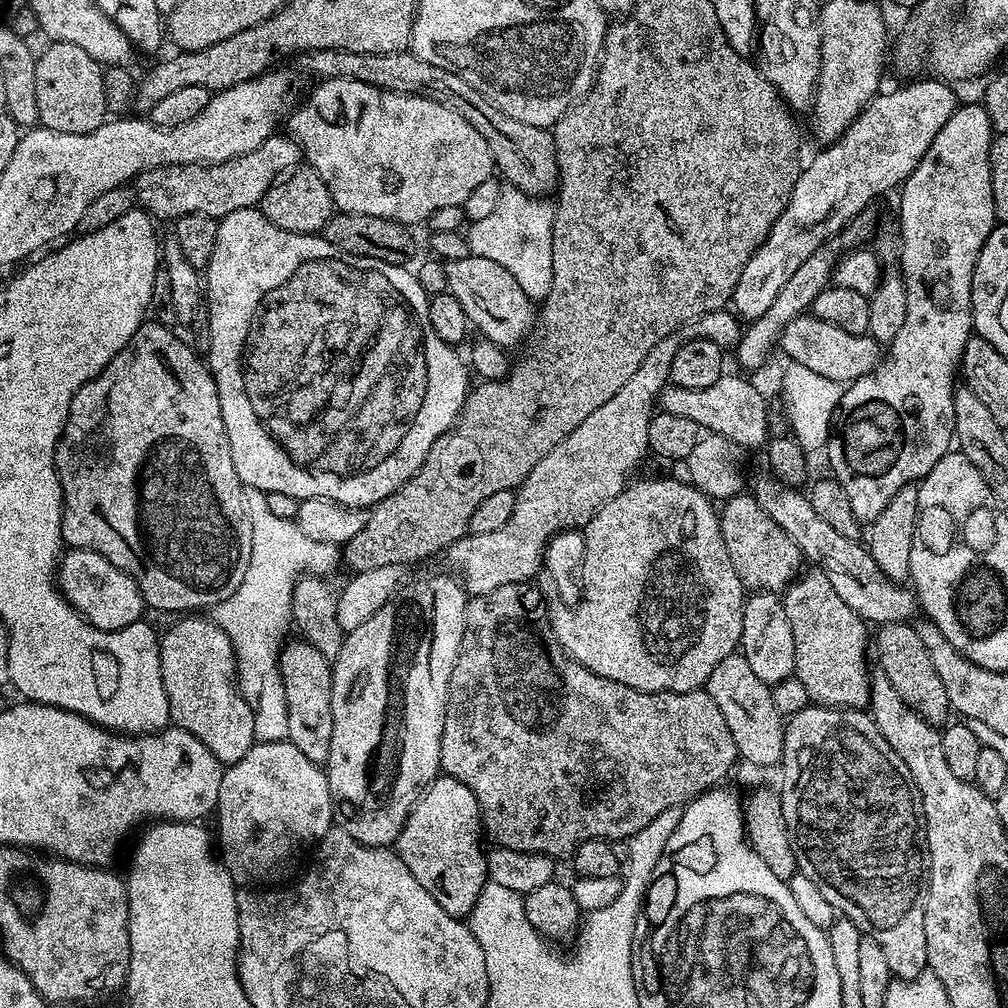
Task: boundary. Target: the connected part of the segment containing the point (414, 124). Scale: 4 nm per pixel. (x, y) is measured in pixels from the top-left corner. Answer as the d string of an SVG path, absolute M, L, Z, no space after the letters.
M325 80L317 85L317 88L312 92L312 97L296 113L293 111L287 117L287 120L289 119L287 131L291 138L300 145L307 167L314 169L318 178L322 178L322 182L326 182L326 190L330 190L333 205L341 213L353 212L363 216L386 218L405 226L423 225L435 211L445 209L446 206L462 206L466 202L466 198L470 198L470 194L474 194L474 189L479 184L493 179L492 155L482 134L478 134L478 130L474 130L474 126L470 126L470 122L466 122L466 118L454 114L454 110L450 110L445 104L429 100L427 96L407 96L401 92L387 92L378 86L370 86L366 82L354 82L353 80Z

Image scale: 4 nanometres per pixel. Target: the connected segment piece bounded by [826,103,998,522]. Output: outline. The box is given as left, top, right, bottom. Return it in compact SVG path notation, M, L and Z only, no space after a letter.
M968 104L957 107L956 113L938 130L938 138L930 142L930 150L918 162L918 166L904 181L899 189L900 195L900 265L898 271L904 280L906 290L906 322L902 322L902 330L898 330L898 338L894 338L892 343L887 345L886 355L879 361L877 367L873 368L867 376L851 381L850 386L843 389L838 409L838 419L834 424L834 431L828 437L826 453L828 452L828 464L832 467L831 475L846 490L846 498L850 498L850 510L856 515L860 522L871 522L886 510L886 506L892 501L894 496L903 488L915 485L924 479L931 472L937 462L953 447L954 429L956 427L956 394L958 387L958 369L960 359L964 353L964 347L969 336L973 335L972 326L972 275L974 266L978 262L978 254L986 242L986 238L996 227L998 221L994 210L992 187L990 186L990 162L988 154L994 139L992 123L984 108L979 104Z

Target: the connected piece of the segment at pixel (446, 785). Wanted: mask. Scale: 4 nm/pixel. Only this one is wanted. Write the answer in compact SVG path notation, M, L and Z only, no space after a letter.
M443 774L437 775L436 779L420 793L420 798L412 808L412 813L406 818L406 822L400 831L400 837L397 838L394 845L394 851L400 857L400 861L410 870L410 874L414 874L414 878L418 878L418 882L422 882L422 890L426 890L430 894L430 898L434 898L434 902L438 902L438 906L442 906L442 910L446 910L446 914L457 918L471 917L474 910L474 902L478 902L478 894L482 894L485 884L488 883L488 862L486 859L485 849L480 849L480 836L482 840L482 825L480 822L480 807L474 798L471 788L462 786L462 782L458 782L453 776Z

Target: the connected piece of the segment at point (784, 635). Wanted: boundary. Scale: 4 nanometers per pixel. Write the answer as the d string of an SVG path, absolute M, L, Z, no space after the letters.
M756 592L744 601L744 632L740 635L740 648L750 662L750 670L769 686L781 683L796 671L794 630L790 618L786 618L784 601L770 592Z

